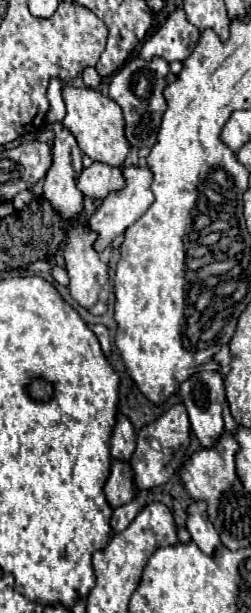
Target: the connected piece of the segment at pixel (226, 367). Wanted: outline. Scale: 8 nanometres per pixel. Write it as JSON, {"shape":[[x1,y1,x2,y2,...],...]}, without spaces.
{"shape":[[224,345,224,347,214,355,214,361,220,363,222,375,226,375,226,373,230,371,230,349,228,349,228,345]]}

